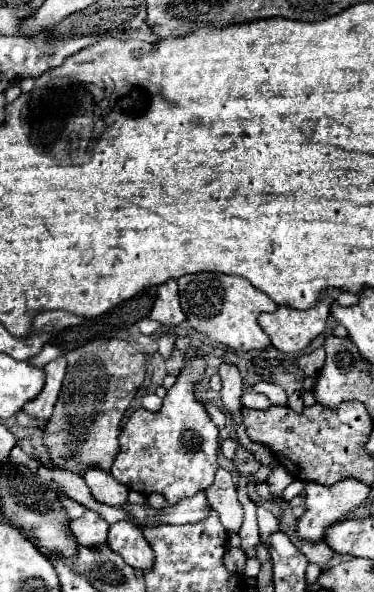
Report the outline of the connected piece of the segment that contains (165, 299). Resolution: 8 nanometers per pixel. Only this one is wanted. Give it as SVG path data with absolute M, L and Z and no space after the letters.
M167 281L159 285L159 293L155 299L155 305L149 313L149 319L163 323L165 327L175 327L181 321L185 321L185 315L179 305L179 295L177 295L177 281Z

